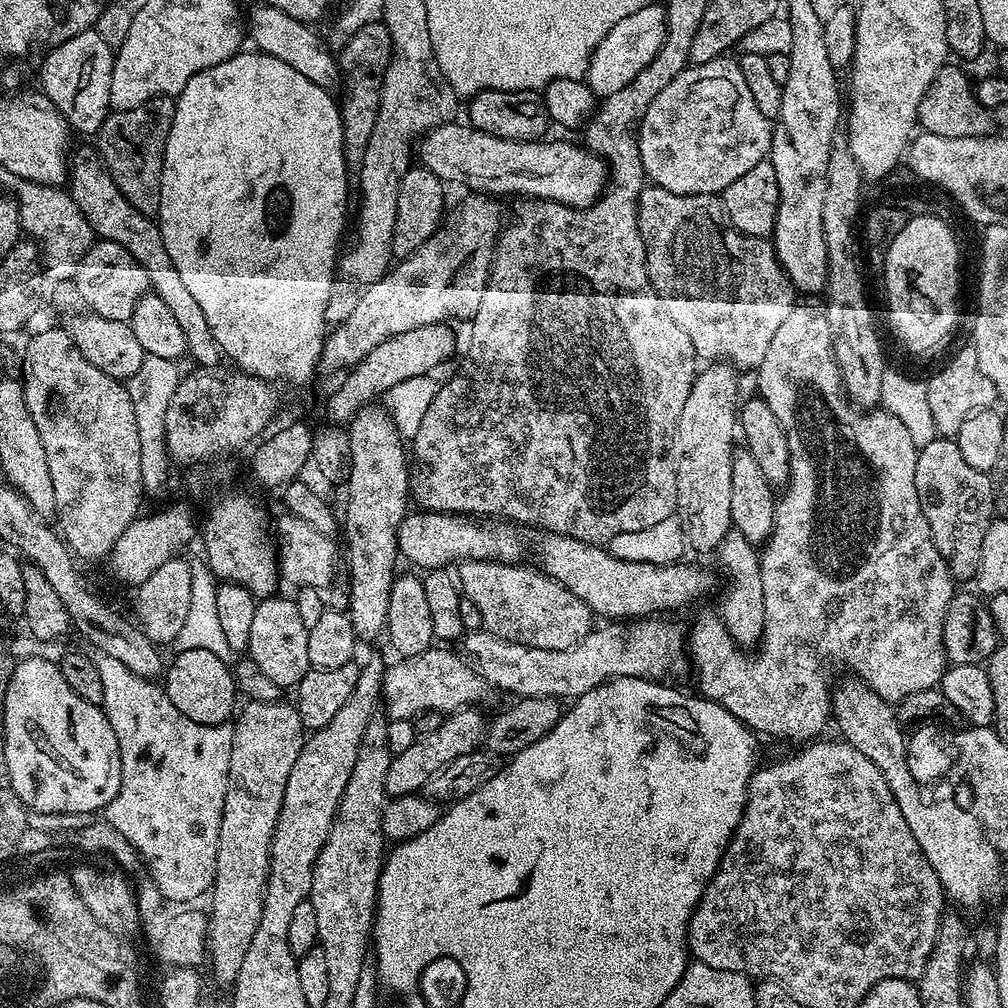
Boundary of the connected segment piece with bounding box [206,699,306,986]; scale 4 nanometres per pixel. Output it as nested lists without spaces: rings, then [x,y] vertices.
[[[248,700],[232,724],[228,793],[225,796],[217,846],[216,877],[210,889],[212,912],[208,916],[207,959],[212,960],[216,980],[225,986],[236,982],[238,970],[250,950],[254,930],[262,918],[264,888],[268,884],[268,863],[286,782],[306,739],[306,729],[295,703]]]

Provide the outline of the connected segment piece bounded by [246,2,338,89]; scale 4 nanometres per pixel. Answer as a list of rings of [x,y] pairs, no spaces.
[[[260,2],[260,5],[249,16],[247,13],[246,32],[250,40],[256,43],[253,45],[264,55],[286,62],[286,66],[298,70],[298,74],[302,74],[302,78],[310,78],[310,82],[331,89],[332,83],[335,80],[337,83],[338,80],[337,57],[333,53],[331,56],[326,49],[320,48],[320,40],[316,37],[315,30],[307,28],[304,23],[303,19],[286,14],[266,2]]]

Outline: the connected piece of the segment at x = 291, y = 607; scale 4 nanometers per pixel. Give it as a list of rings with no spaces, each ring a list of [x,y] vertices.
[[[264,598],[257,603],[246,652],[256,663],[256,671],[266,674],[280,689],[292,690],[312,668],[308,629],[302,624],[295,599],[276,599]]]

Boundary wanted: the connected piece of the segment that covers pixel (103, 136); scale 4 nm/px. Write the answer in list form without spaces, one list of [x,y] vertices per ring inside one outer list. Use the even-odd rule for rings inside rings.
[[[168,102],[147,103],[137,108],[109,111],[98,133],[98,151],[118,190],[144,216],[155,217],[160,210],[160,187],[164,151],[172,125],[174,108]]]

